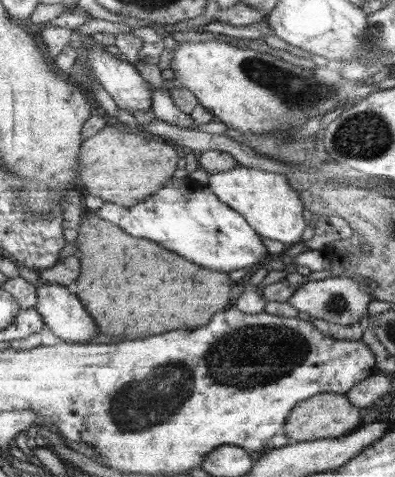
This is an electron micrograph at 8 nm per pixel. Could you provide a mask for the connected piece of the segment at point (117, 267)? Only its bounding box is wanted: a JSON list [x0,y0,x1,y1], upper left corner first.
[75,210,235,336]

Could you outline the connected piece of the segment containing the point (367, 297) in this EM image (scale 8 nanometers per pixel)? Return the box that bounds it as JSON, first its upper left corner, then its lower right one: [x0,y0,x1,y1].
[289,275,373,326]

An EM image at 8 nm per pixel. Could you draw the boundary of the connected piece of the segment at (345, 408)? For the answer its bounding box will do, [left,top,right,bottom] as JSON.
[285,393,363,442]

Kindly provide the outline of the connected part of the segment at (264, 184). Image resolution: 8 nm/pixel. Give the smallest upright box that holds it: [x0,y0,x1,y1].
[209,165,307,247]

